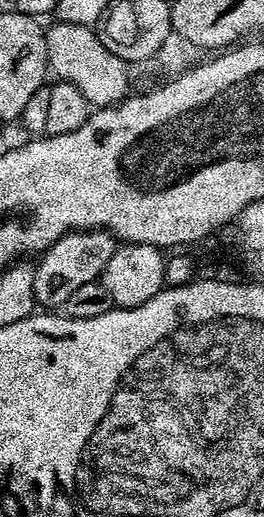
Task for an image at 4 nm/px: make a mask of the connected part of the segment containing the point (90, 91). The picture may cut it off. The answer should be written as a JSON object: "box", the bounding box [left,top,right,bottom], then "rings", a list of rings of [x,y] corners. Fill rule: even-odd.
{"box":[45,21,132,108],"rings":[[[61,21],[54,24],[47,27],[45,34],[49,69],[59,81],[74,84],[94,108],[117,105],[129,97],[132,90],[129,63],[106,48],[93,27]]]}

